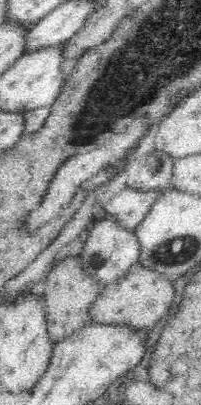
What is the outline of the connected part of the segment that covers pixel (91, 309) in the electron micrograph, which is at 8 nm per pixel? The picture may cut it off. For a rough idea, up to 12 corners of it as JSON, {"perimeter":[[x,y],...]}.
{"perimeter":[[135,263],[101,286],[89,323],[145,333],[168,312],[173,281]]}

